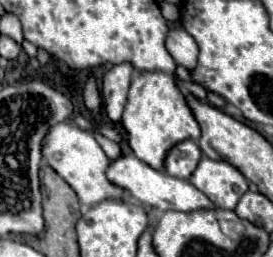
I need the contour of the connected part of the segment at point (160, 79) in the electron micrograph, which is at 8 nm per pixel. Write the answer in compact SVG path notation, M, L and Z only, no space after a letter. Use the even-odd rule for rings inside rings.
M141 71L133 81L125 105L125 113L121 119L127 141L133 153L149 163L155 169L163 169L163 161L167 151L185 139L199 139L199 123L187 105L187 99L183 91L177 87L175 75L163 73L163 71Z

